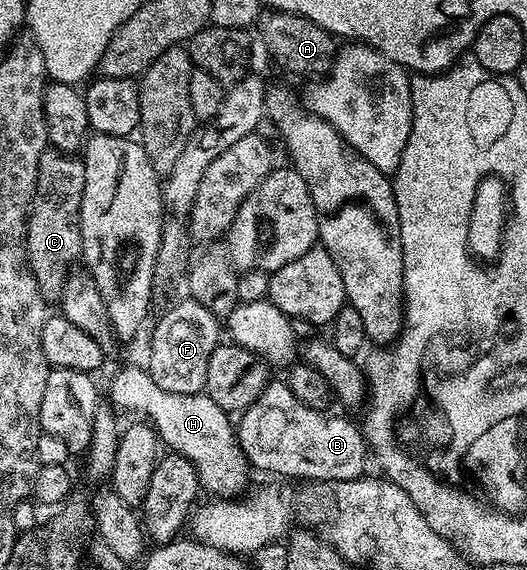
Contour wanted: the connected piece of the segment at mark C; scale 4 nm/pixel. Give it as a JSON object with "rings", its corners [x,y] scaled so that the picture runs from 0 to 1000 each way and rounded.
{"rings":[[[87,263],[72,284],[72,319],[68,339],[61,349],[61,370],[53,374],[53,465],[61,470],[76,507],[85,521],[99,523],[121,505],[121,489],[131,481],[142,456],[154,454],[159,426],[152,402],[152,370],[156,368],[156,340],[163,326],[163,298],[159,282],[150,272],[104,263]]]}

